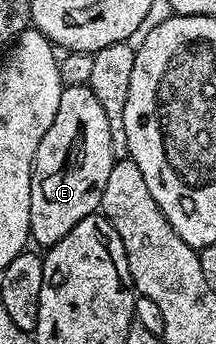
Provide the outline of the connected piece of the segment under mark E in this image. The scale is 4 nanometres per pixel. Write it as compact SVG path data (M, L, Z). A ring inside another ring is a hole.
M65 86L62 97L58 101L58 113L54 113L54 125L46 129L46 137L38 145L38 153L32 166L32 184L30 185L30 239L37 248L52 247L78 221L87 215L97 214L102 201L102 189L106 189L106 181L110 177L110 169L114 160L110 149L110 125L106 122L106 113L102 105L98 105L98 97L85 86Z

